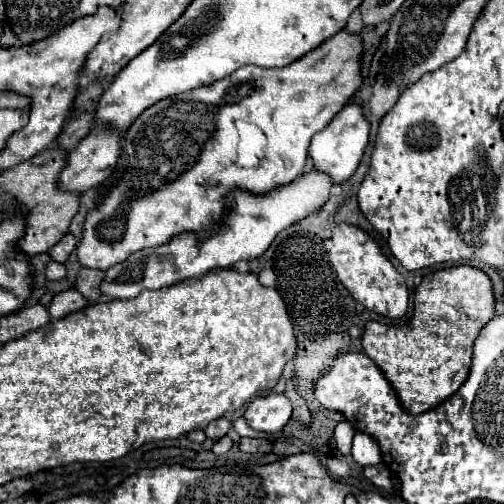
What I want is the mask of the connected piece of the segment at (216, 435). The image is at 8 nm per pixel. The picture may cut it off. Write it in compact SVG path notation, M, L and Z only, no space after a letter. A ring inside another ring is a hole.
M217 418L215 422L211 422L211 424L205 428L205 434L207 434L207 438L211 438L211 440L219 440L221 436L227 434L229 426L231 426L231 422L229 422L227 418Z

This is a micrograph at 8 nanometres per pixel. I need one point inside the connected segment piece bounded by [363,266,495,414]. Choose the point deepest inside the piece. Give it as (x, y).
(427, 359)

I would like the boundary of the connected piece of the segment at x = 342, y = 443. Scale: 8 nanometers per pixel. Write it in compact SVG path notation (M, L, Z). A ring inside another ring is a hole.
M339 422L335 426L335 442L337 442L337 448L341 454L349 454L351 450L351 440L353 440L353 434L355 434L355 428L349 424L349 422Z

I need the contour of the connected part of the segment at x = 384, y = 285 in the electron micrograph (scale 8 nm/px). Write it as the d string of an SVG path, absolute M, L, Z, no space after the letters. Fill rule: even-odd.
M339 224L333 230L333 246L329 250L331 264L337 272L341 284L349 290L355 302L363 304L365 310L387 316L387 318L403 318L407 314L407 286L403 276L393 268L393 264L383 256L377 242L367 236L361 228L351 224Z

